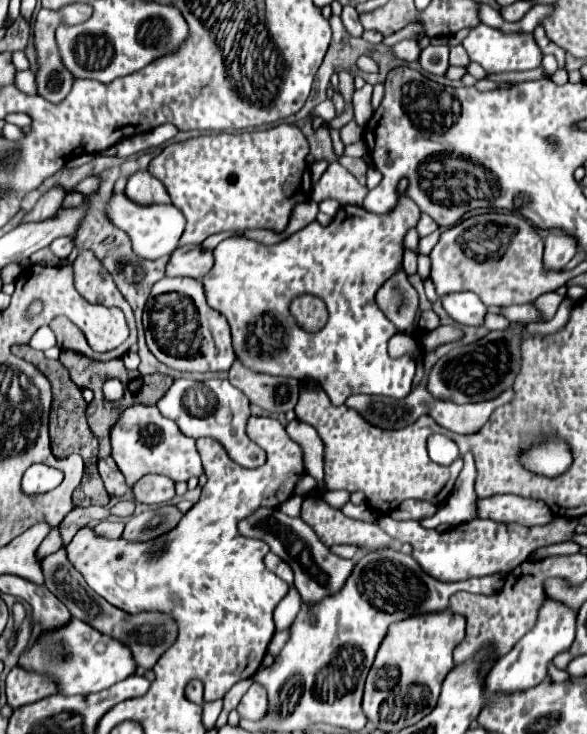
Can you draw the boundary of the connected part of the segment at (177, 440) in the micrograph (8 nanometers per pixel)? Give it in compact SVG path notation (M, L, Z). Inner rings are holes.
M135 404L127 408L111 430L111 446L111 458L117 462L129 486L133 486L145 474L163 474L173 482L187 482L189 478L199 478L203 474L195 440L187 438L173 420L159 412L157 406Z

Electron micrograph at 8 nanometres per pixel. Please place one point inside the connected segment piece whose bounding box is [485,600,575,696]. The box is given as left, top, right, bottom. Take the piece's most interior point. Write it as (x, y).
(526, 665)

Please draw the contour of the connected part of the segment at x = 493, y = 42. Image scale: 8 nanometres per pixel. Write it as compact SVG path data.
M479 24L471 30L471 34L463 40L463 48L469 52L470 60L480 64L488 73L534 69L541 66L543 60L543 52L537 46L533 34L521 34L521 32L507 34L499 28L491 28L485 24Z

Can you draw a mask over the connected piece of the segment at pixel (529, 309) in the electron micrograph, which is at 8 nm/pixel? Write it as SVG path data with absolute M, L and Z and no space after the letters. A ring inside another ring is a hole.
M521 304L521 306L511 306L511 308L501 308L501 316L505 316L509 322L537 322L539 314L531 304Z

